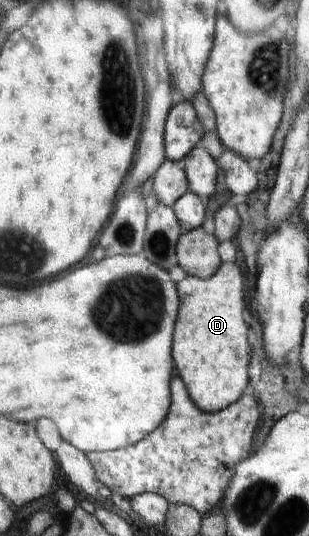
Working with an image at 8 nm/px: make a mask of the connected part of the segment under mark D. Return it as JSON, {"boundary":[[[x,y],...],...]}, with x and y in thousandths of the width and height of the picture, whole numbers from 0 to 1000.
{"boundary":[[[725,491],[680,521],[657,522],[641,515],[605,515],[576,526],[576,543],[589,543],[589,588],[576,588],[576,625],[563,625],[563,670],[576,670],[576,696],[602,715],[615,715],[615,729],[628,729],[628,752],[654,759],[654,767],[712,767],[731,756],[777,744],[803,718],[803,659],[809,640],[796,625],[790,603],[790,547],[783,547],[780,500],[757,493]]]}

